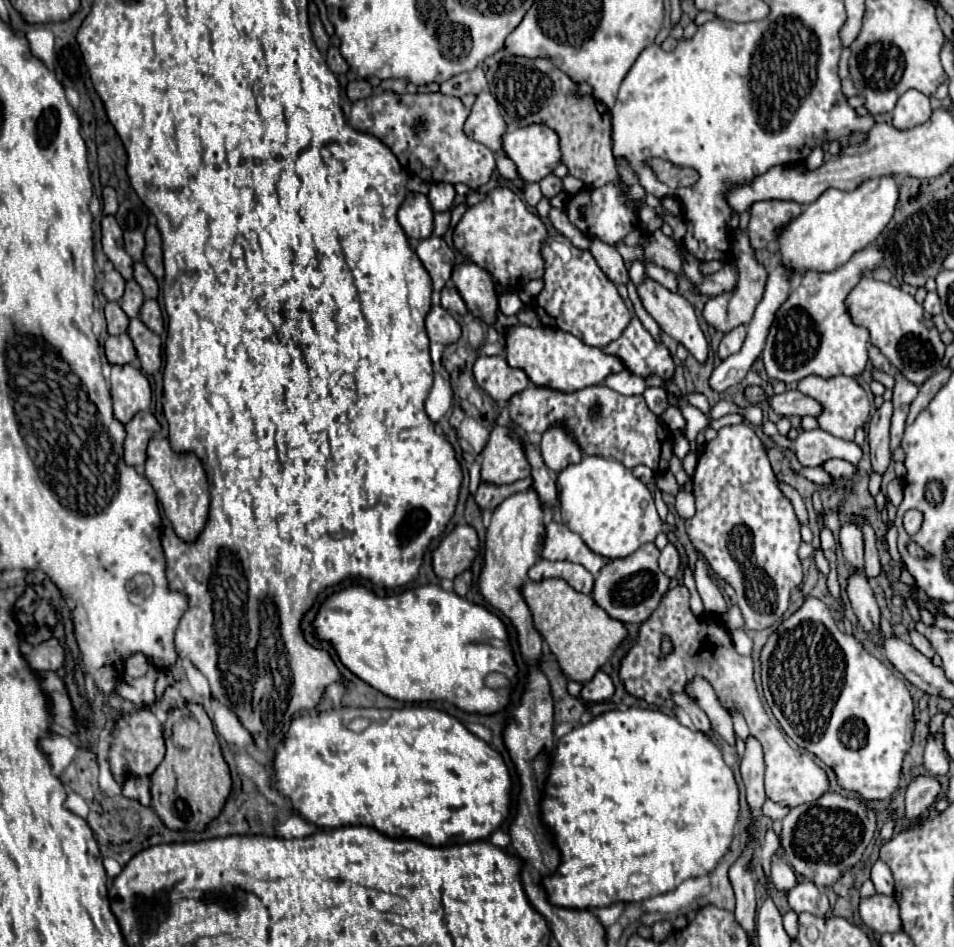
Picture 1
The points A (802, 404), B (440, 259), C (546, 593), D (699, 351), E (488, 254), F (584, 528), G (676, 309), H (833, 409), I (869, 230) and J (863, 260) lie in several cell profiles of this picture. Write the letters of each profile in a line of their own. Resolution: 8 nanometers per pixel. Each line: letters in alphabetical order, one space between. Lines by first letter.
A
B
C
D G
E
F
H
I
J

